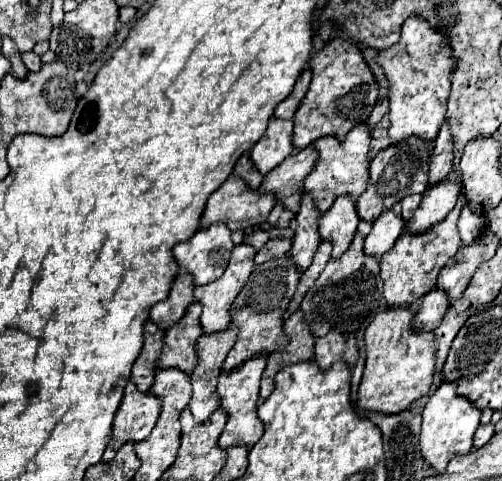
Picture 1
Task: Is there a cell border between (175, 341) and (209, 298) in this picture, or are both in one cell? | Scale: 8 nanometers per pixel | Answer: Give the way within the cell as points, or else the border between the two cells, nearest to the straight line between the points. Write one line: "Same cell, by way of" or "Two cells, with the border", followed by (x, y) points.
Two cells, with the border (195, 301), (198, 301), (203, 306), (200, 322), (204, 334)

